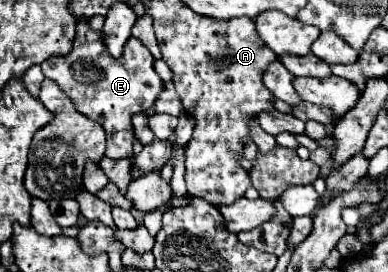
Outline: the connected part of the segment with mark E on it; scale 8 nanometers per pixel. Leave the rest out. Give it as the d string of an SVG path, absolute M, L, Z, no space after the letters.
M81 18L77 24L77 38L73 50L67 56L49 56L41 64L43 74L59 84L59 88L75 102L77 110L97 120L107 132L107 152L109 158L133 156L133 124L131 116L145 112L153 106L155 98L163 90L163 80L153 68L151 52L137 40L129 38L125 42L123 54L113 58L107 52L103 34L89 26L89 20Z

